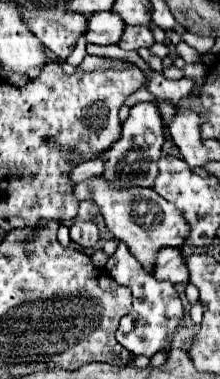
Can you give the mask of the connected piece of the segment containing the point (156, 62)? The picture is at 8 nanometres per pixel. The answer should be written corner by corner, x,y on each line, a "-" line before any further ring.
140,48
140,50
138,50
138,54
140,54
148,64
150,64
150,68
152,68
152,70
162,72
162,68
164,68
164,66
162,66
162,60
160,60
158,56
154,56
148,48

